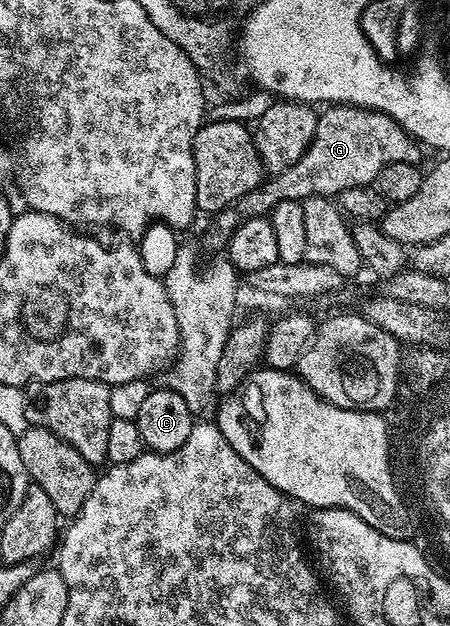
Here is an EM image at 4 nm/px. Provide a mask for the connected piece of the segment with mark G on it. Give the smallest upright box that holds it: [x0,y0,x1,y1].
[205,105,422,252]

